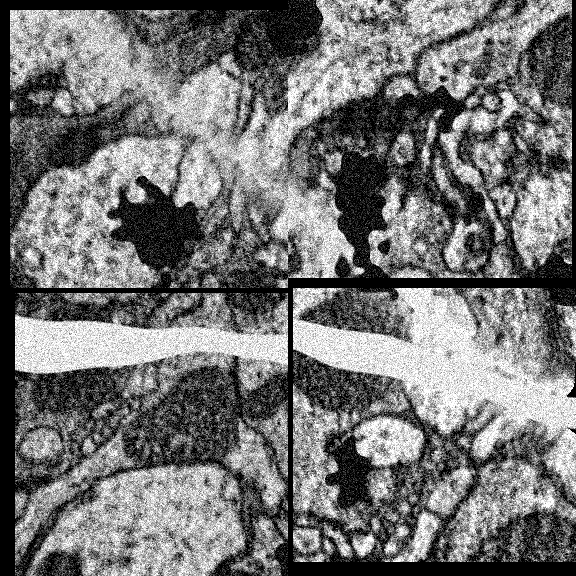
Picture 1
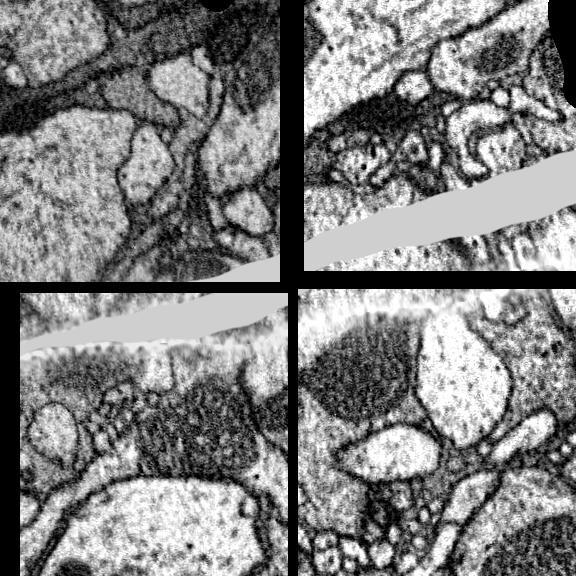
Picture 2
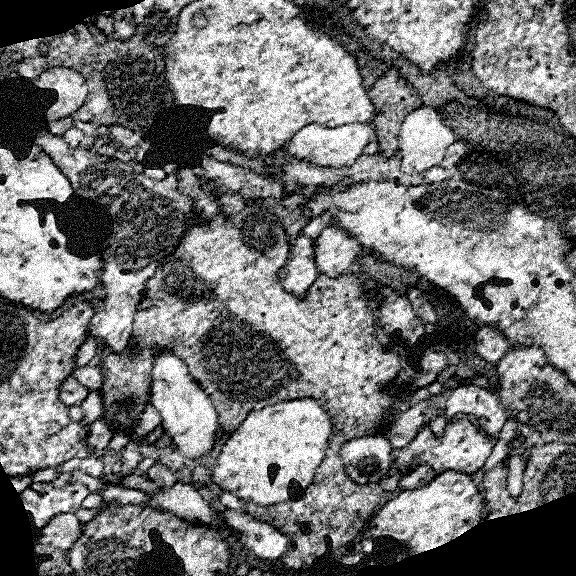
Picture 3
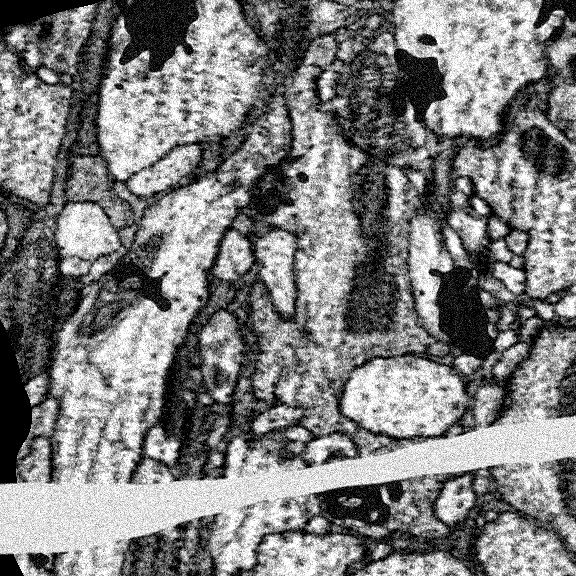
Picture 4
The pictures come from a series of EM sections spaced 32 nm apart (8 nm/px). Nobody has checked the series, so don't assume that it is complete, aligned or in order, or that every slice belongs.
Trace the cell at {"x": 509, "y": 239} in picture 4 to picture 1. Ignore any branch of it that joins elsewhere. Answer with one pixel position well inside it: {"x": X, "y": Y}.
{"x": 302, "y": 540}

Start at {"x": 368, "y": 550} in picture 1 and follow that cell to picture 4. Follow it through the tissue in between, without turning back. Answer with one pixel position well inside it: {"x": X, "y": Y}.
{"x": 514, "y": 280}

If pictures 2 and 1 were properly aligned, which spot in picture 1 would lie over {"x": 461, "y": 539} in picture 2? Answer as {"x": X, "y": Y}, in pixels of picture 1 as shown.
{"x": 443, "y": 533}

